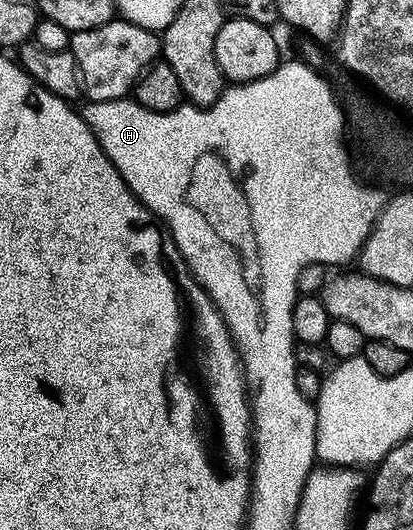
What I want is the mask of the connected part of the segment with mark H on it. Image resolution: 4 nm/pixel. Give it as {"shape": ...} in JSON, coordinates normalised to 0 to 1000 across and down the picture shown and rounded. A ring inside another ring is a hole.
{"shape":[[[700,113],[692,117],[673,119],[671,130],[661,134],[651,143],[639,143],[625,151],[610,151],[596,158],[564,158],[562,162],[547,164],[535,183],[528,185],[525,194],[511,198],[506,204],[482,204],[470,200],[441,200],[426,204],[421,211],[368,211],[356,208],[349,200],[332,194],[320,185],[295,185],[291,189],[228,189],[208,194],[208,204],[194,206],[196,221],[211,230],[211,238],[230,253],[230,260],[240,268],[240,275],[259,291],[259,298],[269,298],[269,306],[278,313],[278,321],[288,321],[288,328],[308,343],[308,351],[332,368],[334,377],[380,409],[383,417],[407,436],[436,455],[446,453],[453,457],[453,464],[462,475],[448,483],[448,500],[455,502],[460,513],[467,515],[470,525],[477,526],[477,534],[487,538],[492,549],[506,555],[506,560],[516,566],[518,574],[525,575],[528,585],[535,589],[535,598],[545,604],[545,617],[554,623],[554,632],[562,634],[567,651],[574,660],[579,674],[581,692],[593,704],[593,721],[600,738],[608,742],[608,838],[617,847],[617,866],[610,870],[608,883],[741,883],[748,891],[755,891],[763,881],[763,870],[768,868],[768,851],[763,849],[763,804],[768,802],[768,772],[760,757],[734,751],[734,745],[724,743],[724,736],[717,734],[717,702],[724,689],[724,677],[714,666],[709,666],[709,649],[714,651],[714,636],[709,632],[709,600],[705,594],[705,575],[724,564],[724,549],[719,551],[719,513],[736,509],[746,498],[835,498],[845,489],[862,485],[872,477],[874,466],[881,464],[884,453],[893,447],[893,440],[903,434],[903,423],[913,415],[913,406],[920,404],[913,398],[913,370],[898,370],[884,364],[881,370],[869,374],[869,381],[860,381],[862,355],[855,349],[855,340],[847,340],[845,326],[835,317],[835,304],[828,300],[828,287],[818,274],[818,258],[826,251],[838,247],[835,225],[828,219],[828,198],[821,194],[818,183],[806,183],[806,174],[797,168],[797,158],[765,136],[758,128],[746,128],[738,121],[726,121],[719,113]]]}

